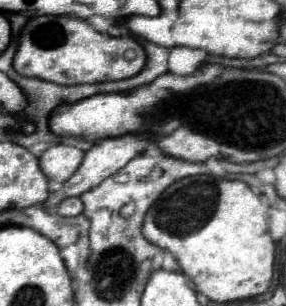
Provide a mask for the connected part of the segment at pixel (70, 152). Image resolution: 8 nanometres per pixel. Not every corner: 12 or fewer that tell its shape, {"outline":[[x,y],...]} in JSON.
{"outline":[[69,143],[49,147],[43,173],[65,183],[81,165],[83,151]]}

